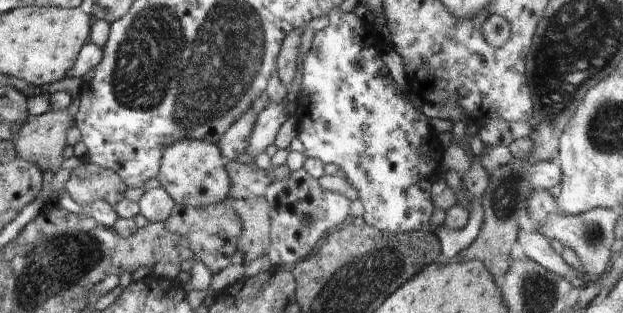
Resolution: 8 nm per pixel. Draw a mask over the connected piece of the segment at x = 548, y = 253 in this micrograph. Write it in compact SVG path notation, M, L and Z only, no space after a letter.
M519 228L518 240L521 248L523 248L525 257L534 260L548 271L567 278L572 274L574 276L581 276L581 274L577 273L576 270L563 261L561 254L551 247L548 238L541 234L540 231L531 230L528 232L525 229Z

